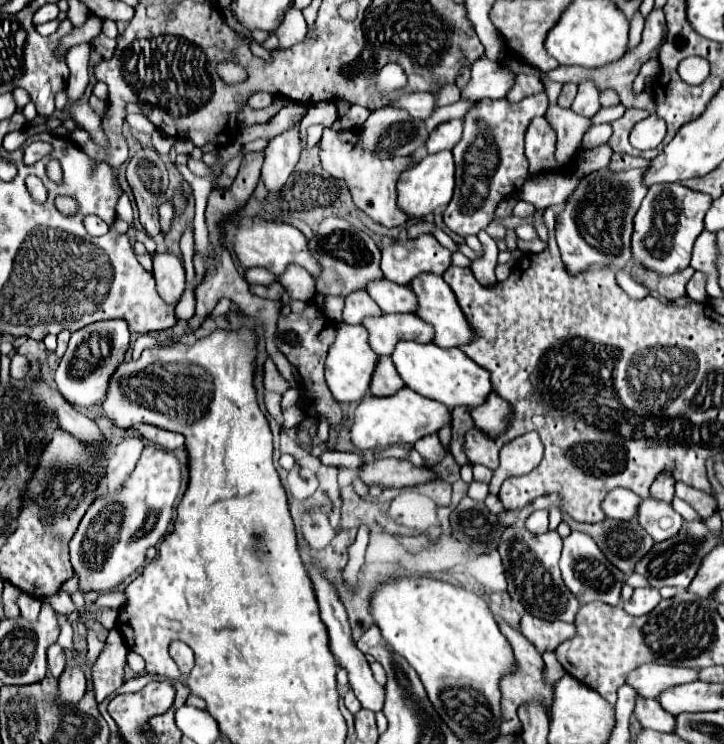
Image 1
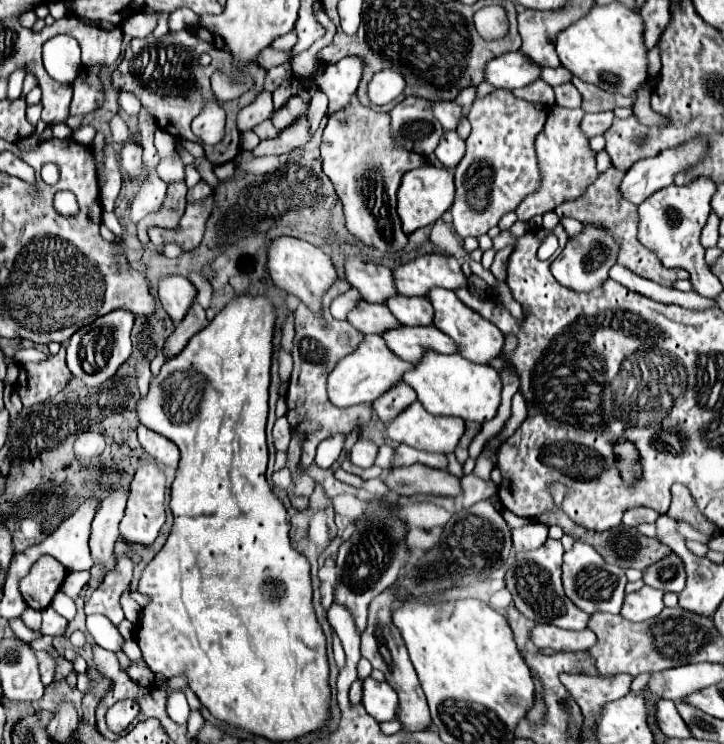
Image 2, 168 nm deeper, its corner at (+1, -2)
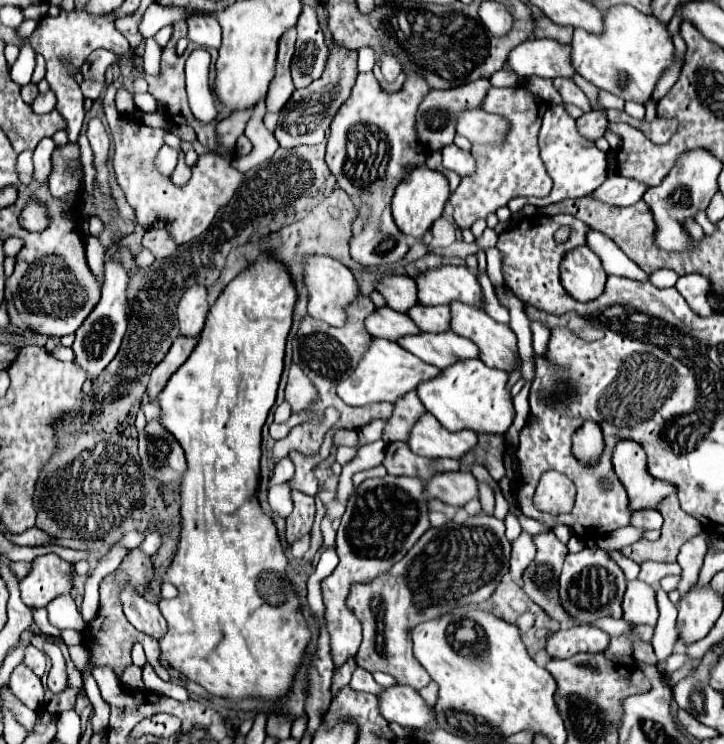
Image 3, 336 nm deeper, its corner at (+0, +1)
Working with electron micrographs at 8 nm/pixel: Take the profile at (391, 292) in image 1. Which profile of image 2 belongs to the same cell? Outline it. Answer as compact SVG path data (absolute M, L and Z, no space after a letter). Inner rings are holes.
M396 293L386 299L386 307L402 325L430 325L434 317L434 307L428 297L406 297Z

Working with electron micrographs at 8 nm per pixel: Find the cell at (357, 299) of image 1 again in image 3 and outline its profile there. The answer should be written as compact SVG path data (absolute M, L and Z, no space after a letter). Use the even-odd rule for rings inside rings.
M389 306L377 308L371 316L367 316L365 328L373 338L385 338L391 342L397 342L399 338L409 334L421 334L421 330L407 314L399 314Z

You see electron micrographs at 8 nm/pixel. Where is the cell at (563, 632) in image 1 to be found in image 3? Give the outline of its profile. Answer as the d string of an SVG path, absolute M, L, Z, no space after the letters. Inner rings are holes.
M593 624L573 626L571 630L559 630L547 640L547 652L553 658L571 658L579 652L605 652L609 634Z

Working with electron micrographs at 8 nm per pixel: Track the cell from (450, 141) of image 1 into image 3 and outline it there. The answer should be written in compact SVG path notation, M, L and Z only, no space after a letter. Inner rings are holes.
M455 144L443 148L443 166L447 170L457 172L461 178L463 176L471 176L475 172L475 160L473 160L473 156L469 152L459 150Z

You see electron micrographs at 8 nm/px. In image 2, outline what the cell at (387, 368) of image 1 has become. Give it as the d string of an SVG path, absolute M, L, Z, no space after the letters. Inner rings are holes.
M398 381L394 387L390 387L390 391L386 391L386 395L380 395L372 403L372 407L378 413L380 421L388 423L392 417L396 417L404 407L408 407L414 401L416 401L416 395L412 387L408 387L404 381Z

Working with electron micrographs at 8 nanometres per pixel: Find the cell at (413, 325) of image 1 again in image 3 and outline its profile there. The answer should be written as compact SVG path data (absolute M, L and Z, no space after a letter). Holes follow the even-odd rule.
M451 330L441 334L423 332L417 336L403 336L397 344L437 368L449 368L463 358L479 358L479 348Z

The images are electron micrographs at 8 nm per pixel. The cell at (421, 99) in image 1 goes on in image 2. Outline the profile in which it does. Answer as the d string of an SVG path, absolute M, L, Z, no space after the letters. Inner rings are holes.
M434 101L432 113L444 129L456 129L456 125L462 117L462 107L456 105L454 101Z

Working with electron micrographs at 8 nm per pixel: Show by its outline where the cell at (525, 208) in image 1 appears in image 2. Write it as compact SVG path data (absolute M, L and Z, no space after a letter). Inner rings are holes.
M554 105L548 113L544 129L536 137L536 157L538 157L538 169L544 173L542 185L538 191L526 195L522 203L516 207L516 215L520 221L528 221L534 215L544 215L548 211L554 211L556 205L568 199L580 197L590 183L598 177L596 171L596 153L590 149L588 139L580 131L580 121L584 117L584 109L562 109Z

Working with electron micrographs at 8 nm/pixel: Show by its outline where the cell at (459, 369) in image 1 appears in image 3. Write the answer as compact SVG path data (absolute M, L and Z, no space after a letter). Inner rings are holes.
M459 360L443 370L441 376L419 384L417 394L441 426L449 432L473 430L477 434L505 434L515 418L511 394L507 392L507 372L485 366L481 360Z

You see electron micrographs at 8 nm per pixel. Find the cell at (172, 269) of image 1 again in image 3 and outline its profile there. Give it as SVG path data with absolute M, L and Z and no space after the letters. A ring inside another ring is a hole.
M193 286L189 288L179 306L177 306L177 320L179 320L179 330L181 336L191 336L195 338L203 324L205 324L205 316L209 312L209 304L207 304L207 290L203 286Z

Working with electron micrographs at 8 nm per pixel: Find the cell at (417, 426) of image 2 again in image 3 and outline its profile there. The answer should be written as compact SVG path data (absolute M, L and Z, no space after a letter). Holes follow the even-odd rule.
M429 412L423 414L417 424L411 430L409 436L409 448L417 456L427 456L427 458L455 458L459 460L461 456L467 454L467 450L473 450L477 444L477 434L471 430L463 432L447 432L435 416Z

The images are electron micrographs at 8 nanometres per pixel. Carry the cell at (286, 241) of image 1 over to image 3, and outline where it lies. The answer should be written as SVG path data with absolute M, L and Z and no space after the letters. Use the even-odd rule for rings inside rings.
M311 256L305 260L305 284L309 288L309 314L331 326L343 326L347 322L347 304L353 304L361 294L353 272L329 256Z

